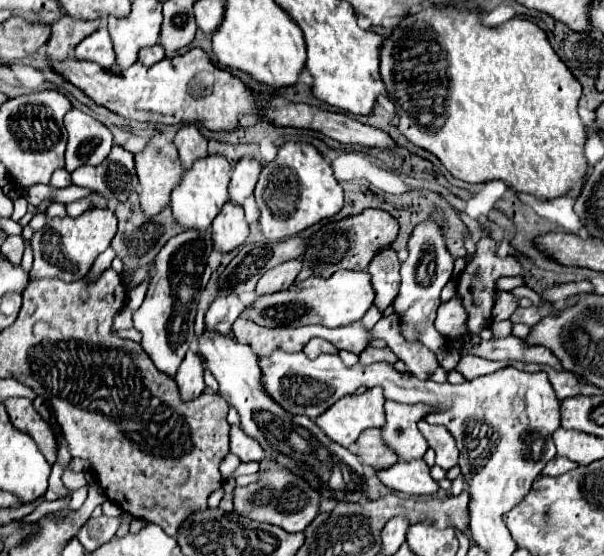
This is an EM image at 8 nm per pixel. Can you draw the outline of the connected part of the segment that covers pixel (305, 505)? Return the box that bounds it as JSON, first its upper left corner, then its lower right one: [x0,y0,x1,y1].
[234,465,318,531]

